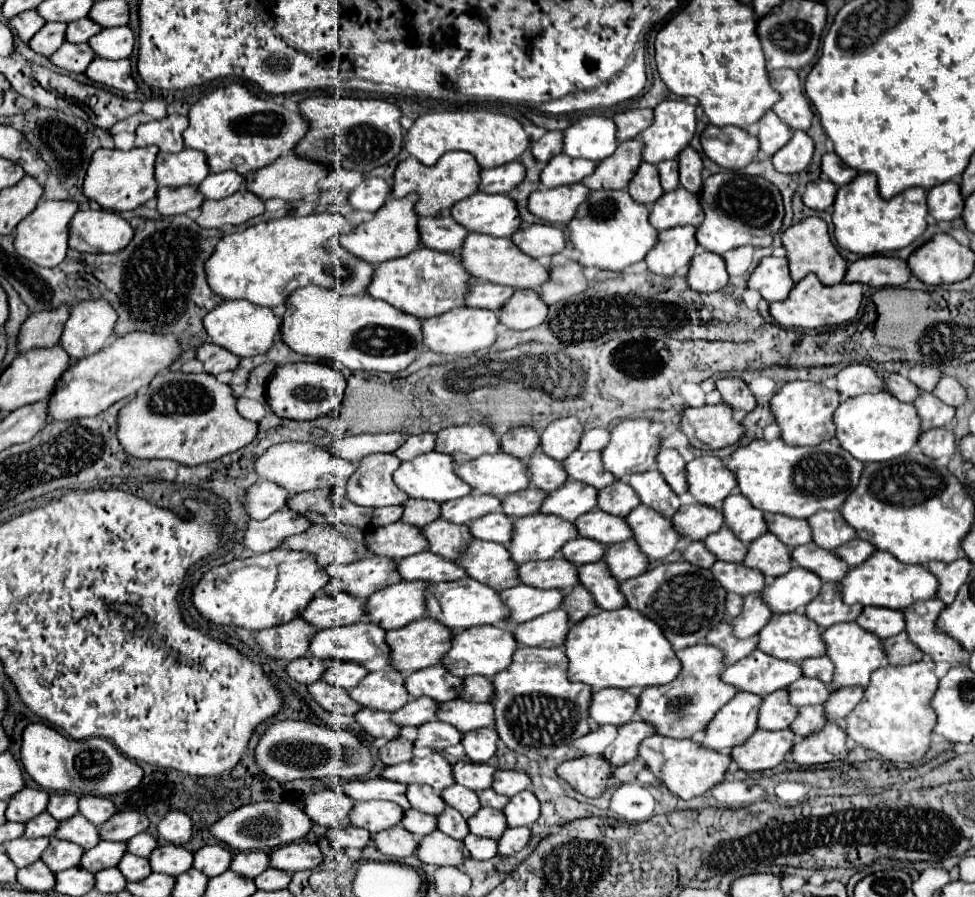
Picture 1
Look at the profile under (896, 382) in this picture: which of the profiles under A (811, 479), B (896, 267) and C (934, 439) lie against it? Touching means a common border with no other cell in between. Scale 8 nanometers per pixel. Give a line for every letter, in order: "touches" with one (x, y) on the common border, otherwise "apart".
A: apart
B: apart
C: apart

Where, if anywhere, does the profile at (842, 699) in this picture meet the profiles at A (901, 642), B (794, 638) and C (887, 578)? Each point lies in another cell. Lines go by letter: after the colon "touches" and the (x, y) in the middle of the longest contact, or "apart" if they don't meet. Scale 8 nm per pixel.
A: apart
B: apart
C: apart

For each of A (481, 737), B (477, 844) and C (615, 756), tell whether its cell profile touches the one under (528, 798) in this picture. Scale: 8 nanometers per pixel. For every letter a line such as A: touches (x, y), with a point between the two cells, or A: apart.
A: apart
B: apart
C: apart

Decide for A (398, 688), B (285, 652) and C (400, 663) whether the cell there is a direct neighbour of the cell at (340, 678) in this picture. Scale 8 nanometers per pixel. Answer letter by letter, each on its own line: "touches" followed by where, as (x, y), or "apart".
A: touches (359, 681)
B: apart
C: apart

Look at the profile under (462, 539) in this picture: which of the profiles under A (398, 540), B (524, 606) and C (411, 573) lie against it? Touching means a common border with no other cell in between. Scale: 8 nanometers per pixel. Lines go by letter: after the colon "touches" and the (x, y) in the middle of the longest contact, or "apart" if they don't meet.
A: touches (425, 538)
B: apart
C: touches (440, 555)

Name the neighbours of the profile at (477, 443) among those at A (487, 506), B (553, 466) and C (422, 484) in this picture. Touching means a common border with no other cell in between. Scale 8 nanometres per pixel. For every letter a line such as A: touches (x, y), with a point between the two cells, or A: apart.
A: apart
B: apart
C: touches (447, 453)

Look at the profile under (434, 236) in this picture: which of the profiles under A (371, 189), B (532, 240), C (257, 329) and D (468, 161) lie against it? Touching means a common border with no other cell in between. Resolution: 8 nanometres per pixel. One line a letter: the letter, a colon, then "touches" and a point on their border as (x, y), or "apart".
A: apart
B: apart
C: apart
D: touches (431, 215)

